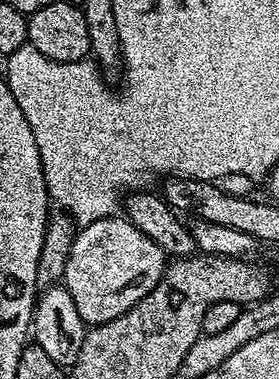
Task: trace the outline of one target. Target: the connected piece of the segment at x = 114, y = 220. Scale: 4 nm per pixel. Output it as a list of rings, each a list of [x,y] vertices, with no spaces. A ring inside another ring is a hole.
[[[114,214],[78,231],[67,258],[63,286],[75,301],[75,310],[79,310],[86,325],[92,326],[111,322],[111,318],[119,318],[119,314],[131,310],[139,298],[156,286],[166,267],[165,251],[124,215]]]

